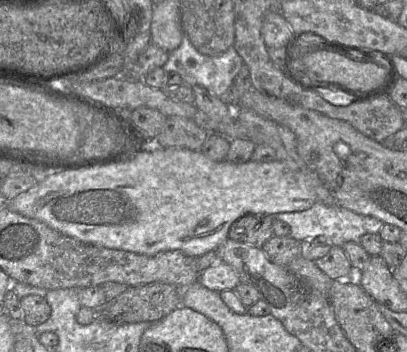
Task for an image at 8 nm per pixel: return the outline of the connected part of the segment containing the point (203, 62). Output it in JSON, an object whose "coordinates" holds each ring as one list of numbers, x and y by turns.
{"coordinates":[[183,33,181,44,169,52,166,63,162,66,165,72,178,73,185,85,190,87,200,85,206,88,211,94,223,98,232,85,235,77,240,72,243,60,233,46,217,56,207,56,199,53,188,36]]}

